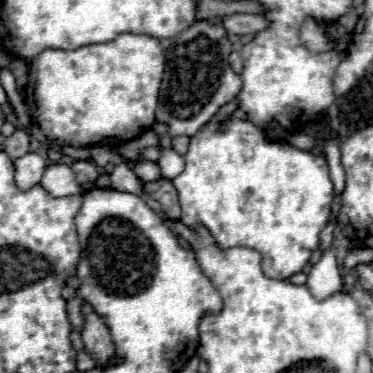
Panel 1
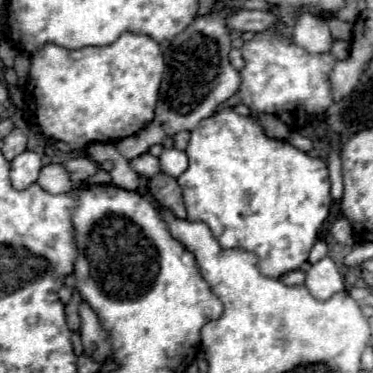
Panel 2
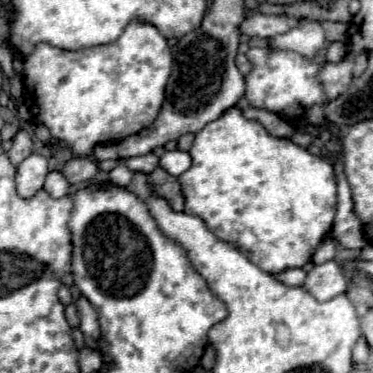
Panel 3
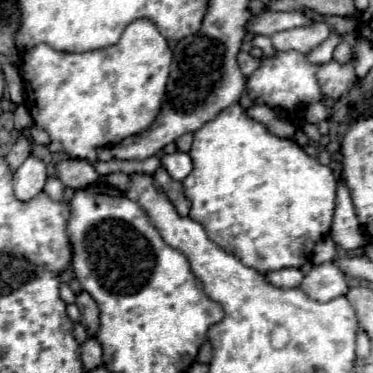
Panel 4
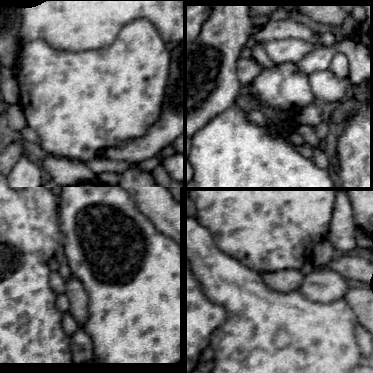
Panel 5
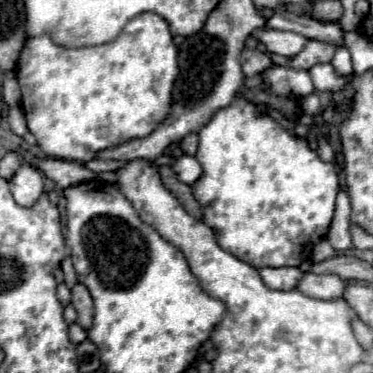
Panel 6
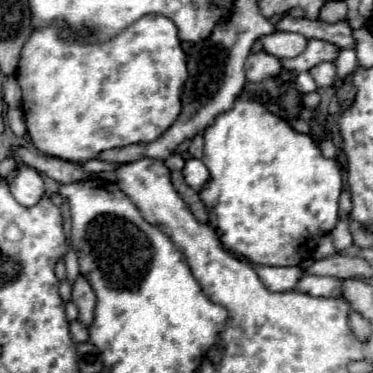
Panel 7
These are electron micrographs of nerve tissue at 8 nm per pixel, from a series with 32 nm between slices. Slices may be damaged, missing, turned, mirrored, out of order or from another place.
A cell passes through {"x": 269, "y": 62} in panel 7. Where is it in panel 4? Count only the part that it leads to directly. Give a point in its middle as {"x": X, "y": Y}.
{"x": 248, "y": 64}

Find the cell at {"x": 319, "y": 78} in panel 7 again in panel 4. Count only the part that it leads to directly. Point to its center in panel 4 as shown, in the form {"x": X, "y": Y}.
{"x": 336, "y": 80}

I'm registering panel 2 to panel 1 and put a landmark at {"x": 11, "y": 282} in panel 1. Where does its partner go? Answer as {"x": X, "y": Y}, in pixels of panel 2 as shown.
{"x": 9, "y": 283}

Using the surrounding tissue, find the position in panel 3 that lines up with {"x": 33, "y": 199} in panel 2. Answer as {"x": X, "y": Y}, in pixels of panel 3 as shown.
{"x": 37, "y": 204}

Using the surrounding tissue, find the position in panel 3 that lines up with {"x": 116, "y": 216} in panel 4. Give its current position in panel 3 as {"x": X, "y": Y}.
{"x": 111, "y": 209}

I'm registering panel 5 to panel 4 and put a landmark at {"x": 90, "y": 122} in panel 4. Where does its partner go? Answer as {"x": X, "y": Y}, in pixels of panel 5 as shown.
{"x": 86, "y": 124}

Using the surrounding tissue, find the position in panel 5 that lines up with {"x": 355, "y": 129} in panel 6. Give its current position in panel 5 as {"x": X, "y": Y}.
{"x": 351, "y": 139}

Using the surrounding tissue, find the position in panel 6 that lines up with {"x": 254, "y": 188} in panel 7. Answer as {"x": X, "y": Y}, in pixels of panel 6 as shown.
{"x": 253, "y": 188}

